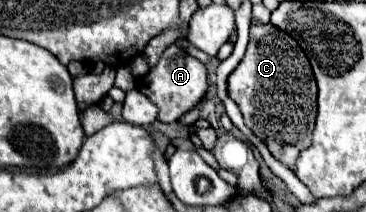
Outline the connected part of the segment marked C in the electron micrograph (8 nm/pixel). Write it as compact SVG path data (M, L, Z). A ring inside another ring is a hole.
M252 24L250 26L250 42L244 58L228 76L228 96L236 102L244 116L244 124L254 132L254 136L266 144L270 154L294 170L294 164L302 150L312 144L312 130L316 120L316 80L310 68L310 62L302 48L296 44L292 36L282 30L276 30L272 24Z

